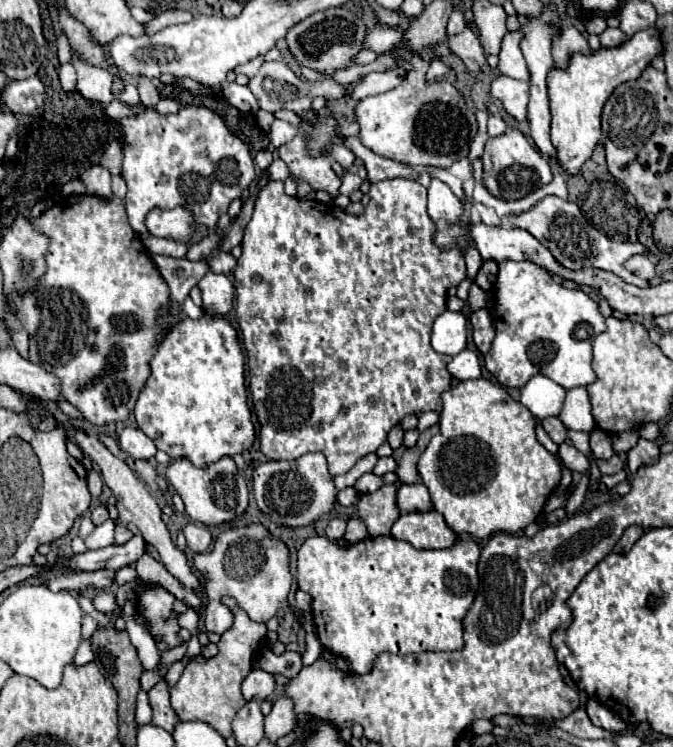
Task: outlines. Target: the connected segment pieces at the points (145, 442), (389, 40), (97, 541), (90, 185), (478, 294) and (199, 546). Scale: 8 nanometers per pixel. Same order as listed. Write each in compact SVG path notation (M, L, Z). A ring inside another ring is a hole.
M125 427L119 437L119 447L135 459L153 459L157 453L155 443L137 427Z
M375 27L373 31L369 31L369 35L365 37L365 47L363 49L371 49L375 53L383 53L389 47L393 47L395 43L401 41L401 31L393 31L393 29L381 29Z
M112 519L97 526L85 540L87 549L96 550L114 544L114 529L115 523Z
M101 165L89 167L81 175L81 181L85 183L89 195L97 195L97 197L103 197L103 199L109 199L113 195L111 193L111 173Z
M472 284L468 297L470 308L472 310L484 308L486 306L485 297L486 292L481 289L477 284Z
M189 523L185 529L183 529L183 535L187 539L187 547L195 553L203 553L209 545L211 545L211 533L207 527L203 525L195 525L195 523Z

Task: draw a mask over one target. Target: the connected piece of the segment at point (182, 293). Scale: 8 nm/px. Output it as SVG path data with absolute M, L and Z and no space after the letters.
M153 257L161 277L169 285L169 309L163 311L157 319L157 325L163 335L167 335L181 319L183 319L183 301L189 297L189 291L197 285L197 281L209 273L207 259L189 261L189 259L173 259L173 257Z

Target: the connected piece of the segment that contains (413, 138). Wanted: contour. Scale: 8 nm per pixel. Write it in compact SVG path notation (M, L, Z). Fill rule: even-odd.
M413 55L413 69L403 83L387 93L365 97L355 107L361 125L361 143L373 153L411 165L431 165L449 169L455 161L469 155L469 145L477 133L475 113L467 107L461 93L447 81L427 81L425 67L429 61L423 55Z

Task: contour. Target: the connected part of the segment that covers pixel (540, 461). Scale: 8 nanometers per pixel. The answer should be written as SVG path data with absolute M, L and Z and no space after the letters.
M473 379L473 381L461 381L457 383L455 387L451 387L449 391L445 391L441 395L443 399L443 411L439 415L439 433L433 435L433 439L429 441L425 453L421 455L421 459L417 461L417 471L425 483L425 487L429 489L431 493L431 501L433 501L433 507L445 517L447 525L457 533L467 533L467 535L473 535L473 537L479 537L479 539L487 539L491 537L493 533L517 533L517 531L523 531L529 523L533 523L537 519L537 515L543 511L543 505L545 501L549 499L553 487L559 483L561 479L561 465L559 461L555 459L555 455L551 455L539 441L537 441L537 435L535 435L535 427L537 427L537 419L533 417L533 413L519 401L513 401L511 395L501 387L501 385L495 385L491 383L489 379Z

